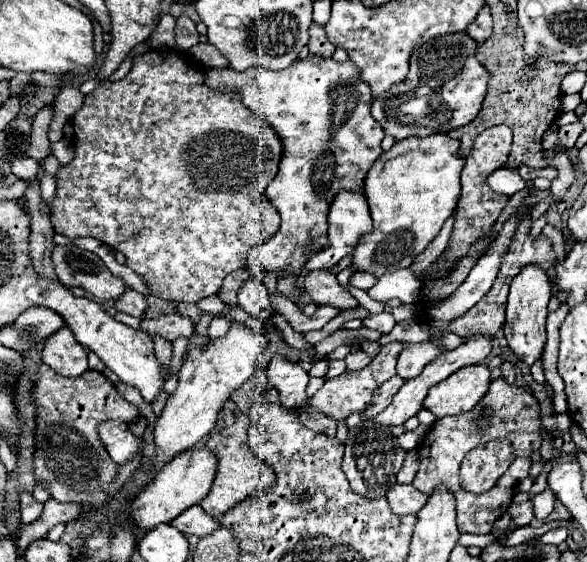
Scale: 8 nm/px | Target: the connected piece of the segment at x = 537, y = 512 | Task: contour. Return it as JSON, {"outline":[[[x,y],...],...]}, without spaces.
{"outline":[[[544,488],[540,494],[532,496],[532,506],[534,506],[534,516],[538,520],[546,520],[550,516],[550,512],[553,511],[556,502],[556,496],[550,488]]]}

